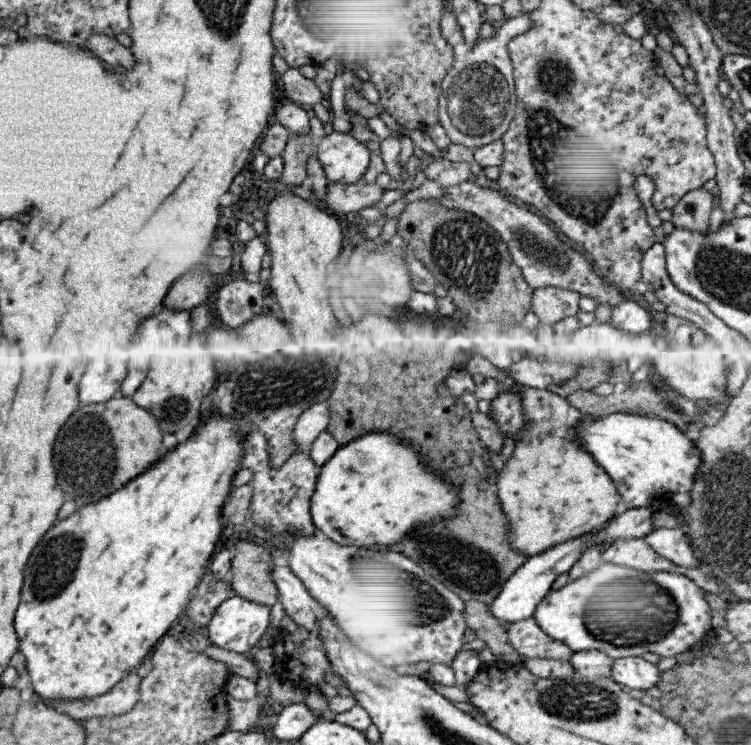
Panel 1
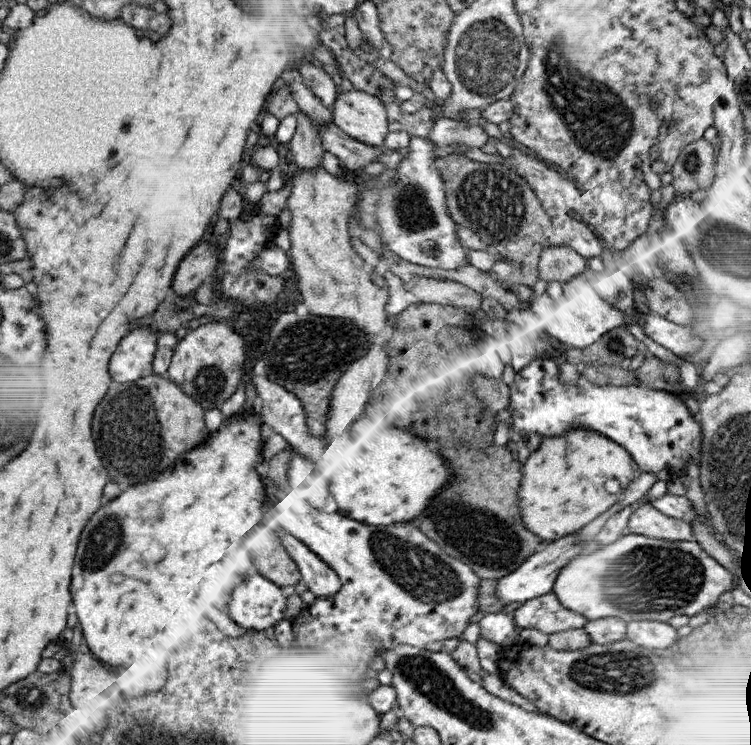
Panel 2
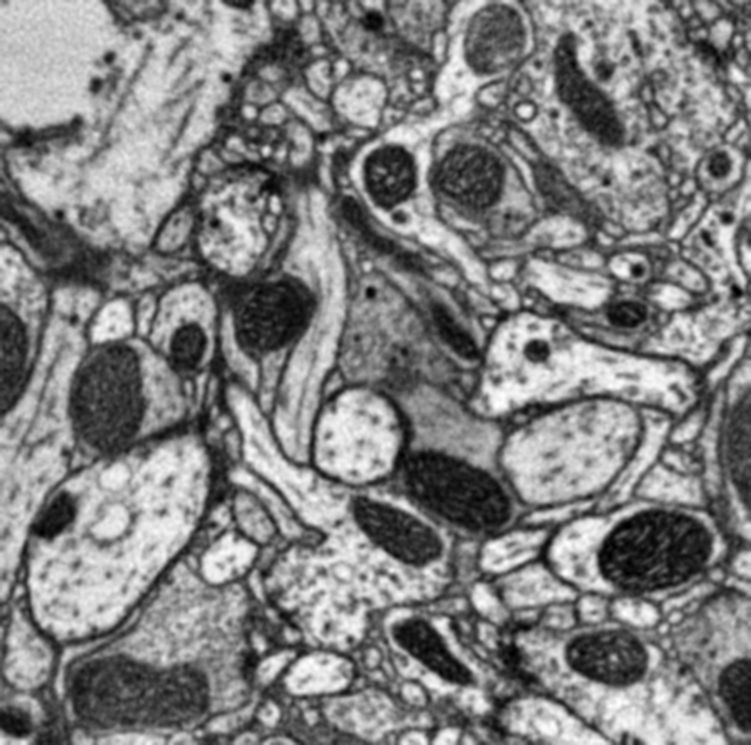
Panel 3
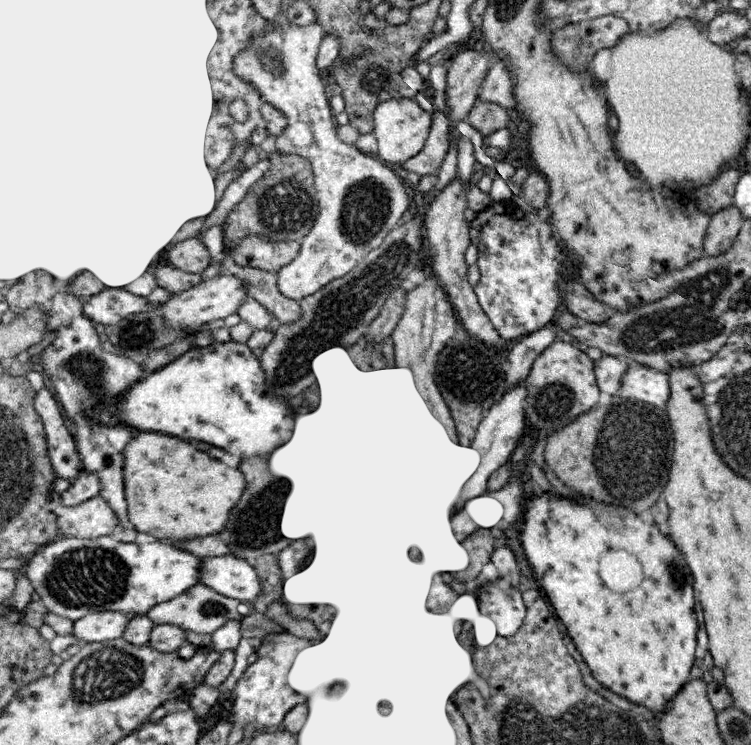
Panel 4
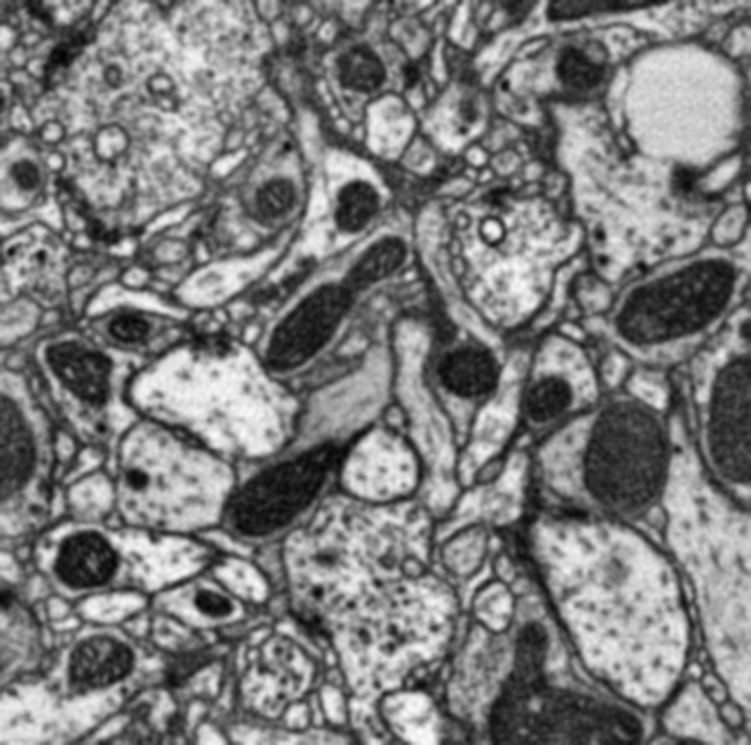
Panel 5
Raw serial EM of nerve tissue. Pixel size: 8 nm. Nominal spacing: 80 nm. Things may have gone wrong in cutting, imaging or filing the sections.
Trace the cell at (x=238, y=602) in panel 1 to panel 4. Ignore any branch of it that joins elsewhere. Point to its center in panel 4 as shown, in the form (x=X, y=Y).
(x=501, y=609)

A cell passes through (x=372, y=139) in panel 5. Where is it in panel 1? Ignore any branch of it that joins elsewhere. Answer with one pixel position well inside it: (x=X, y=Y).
(x=343, y=160)

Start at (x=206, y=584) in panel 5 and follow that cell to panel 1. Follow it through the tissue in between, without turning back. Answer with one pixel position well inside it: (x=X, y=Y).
(x=526, y=637)

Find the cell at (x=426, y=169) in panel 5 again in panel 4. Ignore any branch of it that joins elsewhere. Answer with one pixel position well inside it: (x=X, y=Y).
(x=426, y=162)

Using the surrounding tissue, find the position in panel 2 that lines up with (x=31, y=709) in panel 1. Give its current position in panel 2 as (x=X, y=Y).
(x=92, y=669)

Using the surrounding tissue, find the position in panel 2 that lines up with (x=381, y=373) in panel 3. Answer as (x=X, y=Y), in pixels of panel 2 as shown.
(x=405, y=424)

